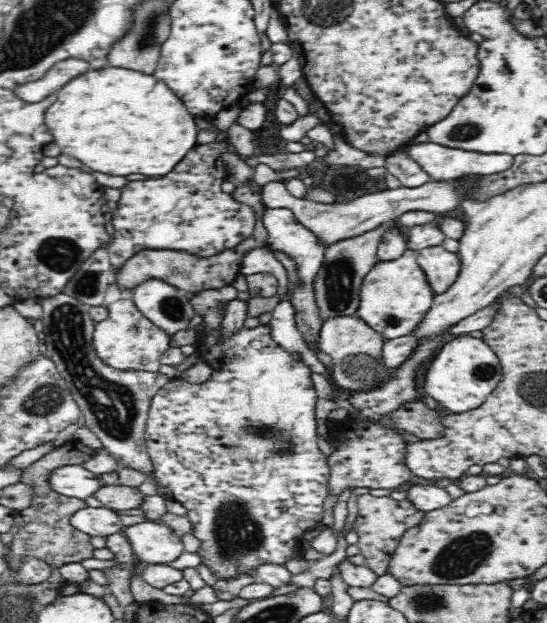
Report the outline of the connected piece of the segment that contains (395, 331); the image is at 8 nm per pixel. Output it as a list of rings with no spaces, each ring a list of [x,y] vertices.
[[[408,249],[393,261],[378,261],[361,284],[360,306],[355,315],[385,340],[412,334],[425,319],[437,295],[418,264],[417,255],[418,251]]]

